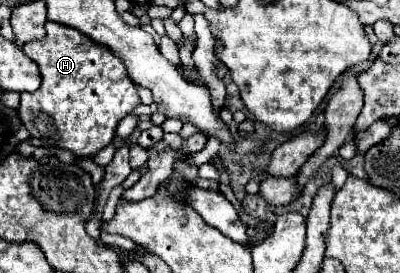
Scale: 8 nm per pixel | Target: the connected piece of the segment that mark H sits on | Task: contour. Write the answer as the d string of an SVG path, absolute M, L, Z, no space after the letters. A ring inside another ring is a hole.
M48 21L46 37L26 43L22 51L38 63L42 85L36 93L22 93L20 119L32 137L48 145L58 145L78 157L92 157L110 145L118 123L140 105L136 85L122 61L72 27Z

